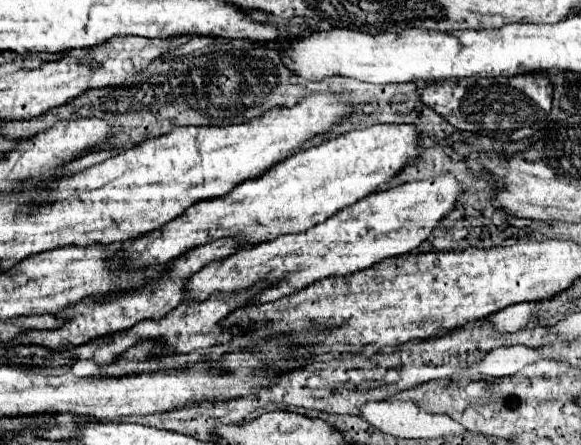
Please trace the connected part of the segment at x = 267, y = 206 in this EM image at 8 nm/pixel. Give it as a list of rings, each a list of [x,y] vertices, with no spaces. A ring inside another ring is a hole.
[[[374,124],[368,128],[346,132],[342,136],[324,140],[318,146],[306,148],[300,154],[286,158],[284,162],[280,162],[278,166],[274,166],[272,170],[262,174],[262,178],[252,178],[248,182],[242,182],[234,190],[230,190],[230,194],[226,194],[222,198],[196,202],[180,218],[174,218],[174,222],[168,222],[166,226],[162,226],[150,234],[144,234],[144,236],[124,242],[122,254],[118,254],[118,258],[122,258],[122,262],[126,262],[126,266],[130,266],[130,268],[142,268],[148,264],[170,262],[170,258],[178,258],[180,254],[184,254],[190,248],[196,248],[200,244],[206,244],[206,242],[218,240],[218,238],[226,238],[226,236],[238,234],[242,238],[246,238],[246,244],[258,244],[258,242],[274,240],[282,234],[304,232],[304,230],[328,220],[342,208],[352,206],[358,200],[374,194],[382,184],[392,182],[392,178],[398,176],[404,170],[404,166],[408,166],[410,160],[418,158],[422,154],[422,150],[424,150],[422,136],[414,124]]]

